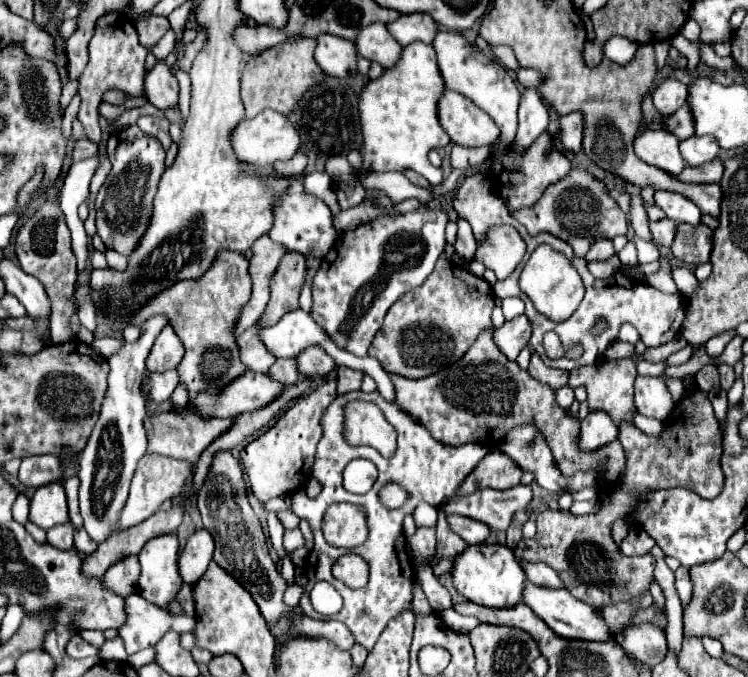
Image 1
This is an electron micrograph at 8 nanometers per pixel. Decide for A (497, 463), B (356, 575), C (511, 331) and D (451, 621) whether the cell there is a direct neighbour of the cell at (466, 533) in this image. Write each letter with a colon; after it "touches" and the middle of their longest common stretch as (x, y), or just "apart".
A: apart
B: apart
C: apart
D: apart

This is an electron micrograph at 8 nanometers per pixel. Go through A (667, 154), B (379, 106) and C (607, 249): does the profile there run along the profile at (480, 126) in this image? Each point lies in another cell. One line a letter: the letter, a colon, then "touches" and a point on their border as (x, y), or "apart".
A: apart
B: touches (438, 118)
C: apart

